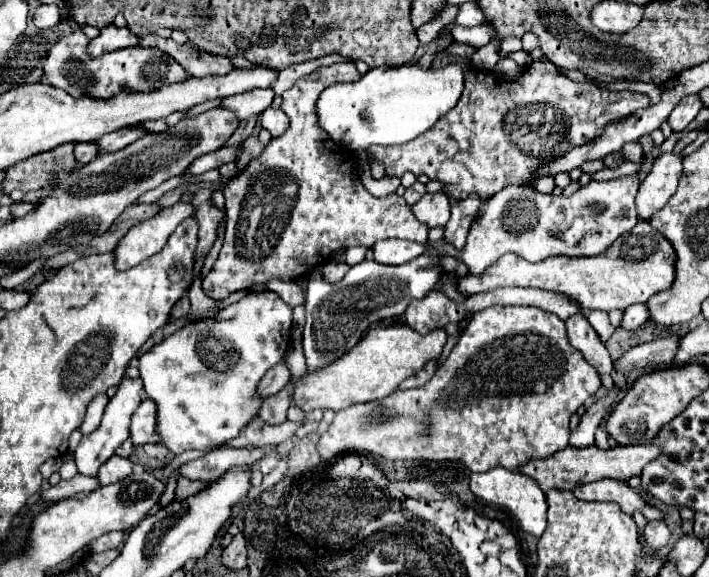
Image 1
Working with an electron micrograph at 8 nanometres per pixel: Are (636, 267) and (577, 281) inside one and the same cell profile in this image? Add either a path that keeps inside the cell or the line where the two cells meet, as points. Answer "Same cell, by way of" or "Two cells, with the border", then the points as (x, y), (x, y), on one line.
Same cell, by way of (583, 278)

